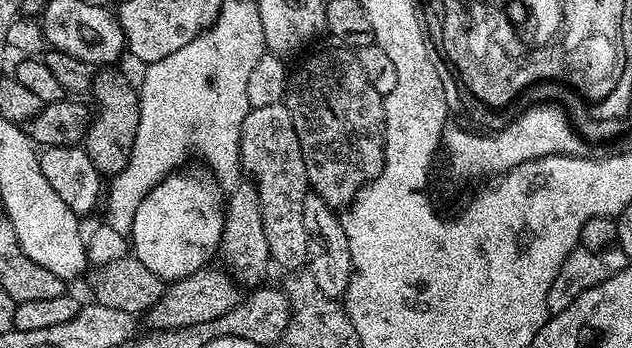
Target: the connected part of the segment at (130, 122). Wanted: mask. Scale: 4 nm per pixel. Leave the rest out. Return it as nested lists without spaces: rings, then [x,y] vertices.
[[[111,66],[94,73],[90,95],[95,96],[99,113],[87,125],[85,147],[93,166],[97,166],[100,177],[118,177],[120,168],[131,156],[131,147],[135,145],[135,135],[139,125],[139,94],[136,85],[130,84],[125,77]]]

